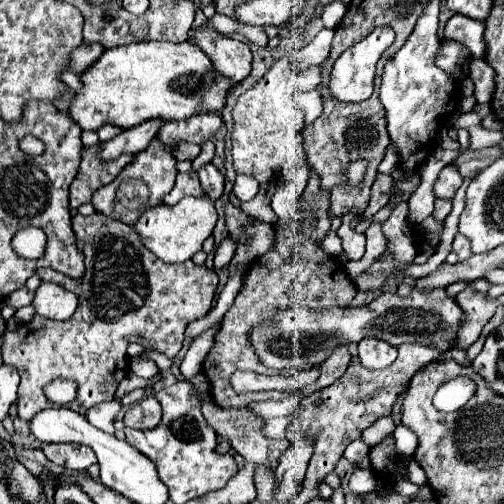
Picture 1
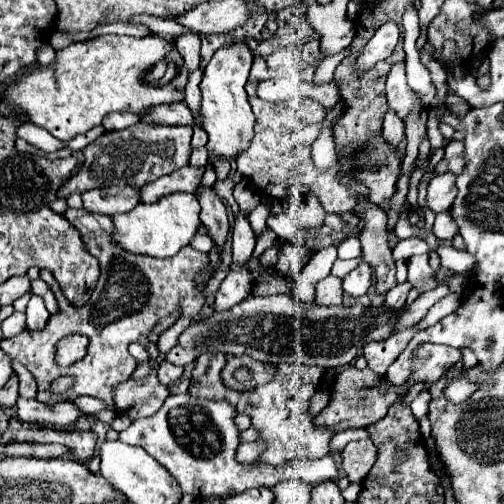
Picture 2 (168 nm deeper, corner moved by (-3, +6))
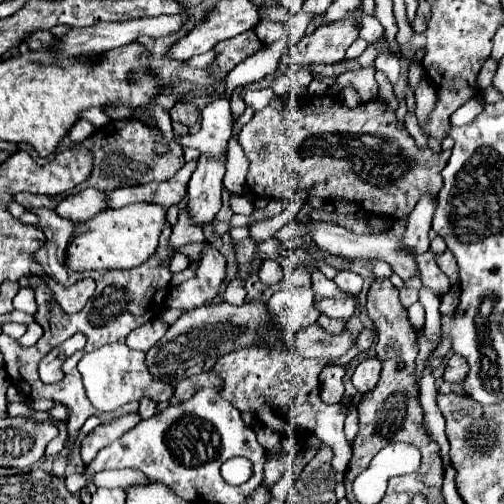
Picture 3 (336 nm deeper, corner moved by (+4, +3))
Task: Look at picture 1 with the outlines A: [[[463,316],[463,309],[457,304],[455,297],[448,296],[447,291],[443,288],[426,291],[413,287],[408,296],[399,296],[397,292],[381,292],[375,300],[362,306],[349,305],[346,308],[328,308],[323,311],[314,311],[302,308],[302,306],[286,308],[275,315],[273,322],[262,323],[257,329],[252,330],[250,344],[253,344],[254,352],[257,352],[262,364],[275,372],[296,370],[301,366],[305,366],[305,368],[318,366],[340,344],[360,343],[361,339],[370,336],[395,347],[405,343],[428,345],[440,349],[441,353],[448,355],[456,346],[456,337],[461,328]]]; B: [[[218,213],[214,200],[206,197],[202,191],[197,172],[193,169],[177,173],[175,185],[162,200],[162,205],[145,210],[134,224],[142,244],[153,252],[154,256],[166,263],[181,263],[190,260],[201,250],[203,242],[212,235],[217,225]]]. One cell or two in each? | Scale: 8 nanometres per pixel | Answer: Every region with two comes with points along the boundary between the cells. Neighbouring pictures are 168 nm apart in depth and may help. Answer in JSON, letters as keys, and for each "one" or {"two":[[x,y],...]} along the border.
{"A":"one","B":{"two":[[206,198],[184,196],[172,205],[162,204]]}}

